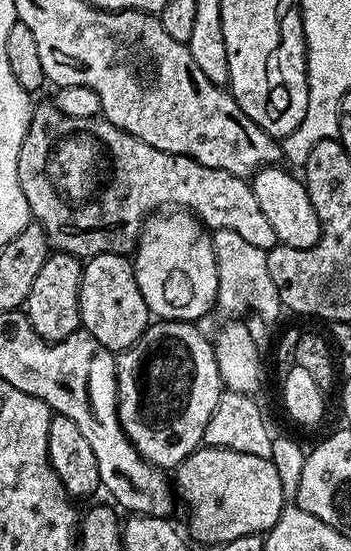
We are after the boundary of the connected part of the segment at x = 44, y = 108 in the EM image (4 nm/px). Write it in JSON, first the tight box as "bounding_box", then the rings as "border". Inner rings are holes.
{"bounding_box":[17,102,278,261],"border":[[[52,102],[37,103],[33,108],[33,116],[29,122],[27,133],[23,137],[23,145],[19,149],[17,158],[17,168],[19,169],[19,185],[23,189],[23,197],[27,197],[29,214],[36,222],[40,223],[45,229],[45,236],[49,238],[49,246],[54,252],[66,251],[68,255],[76,255],[82,261],[94,259],[96,255],[124,255],[128,256],[136,248],[138,235],[141,232],[142,224],[147,218],[152,216],[158,209],[184,209],[192,213],[204,224],[206,228],[213,231],[230,231],[239,233],[243,241],[248,241],[250,245],[255,245],[268,253],[272,247],[278,246],[275,237],[275,229],[271,229],[267,217],[263,217],[263,209],[259,209],[259,201],[255,201],[255,193],[252,186],[242,176],[232,175],[223,169],[211,169],[199,161],[195,161],[186,155],[172,155],[166,151],[155,149],[143,141],[136,139],[131,133],[111,125],[104,119],[72,119],[67,117],[59,108],[54,107]]]}

